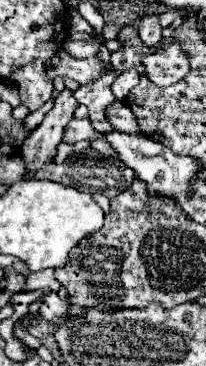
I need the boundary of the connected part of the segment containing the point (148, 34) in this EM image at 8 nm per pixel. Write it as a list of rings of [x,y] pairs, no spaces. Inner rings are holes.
[[[146,16],[144,18],[144,22],[138,26],[138,36],[150,48],[154,48],[156,44],[160,44],[160,40],[164,38],[162,36],[162,26],[158,24],[158,20],[154,16]]]

